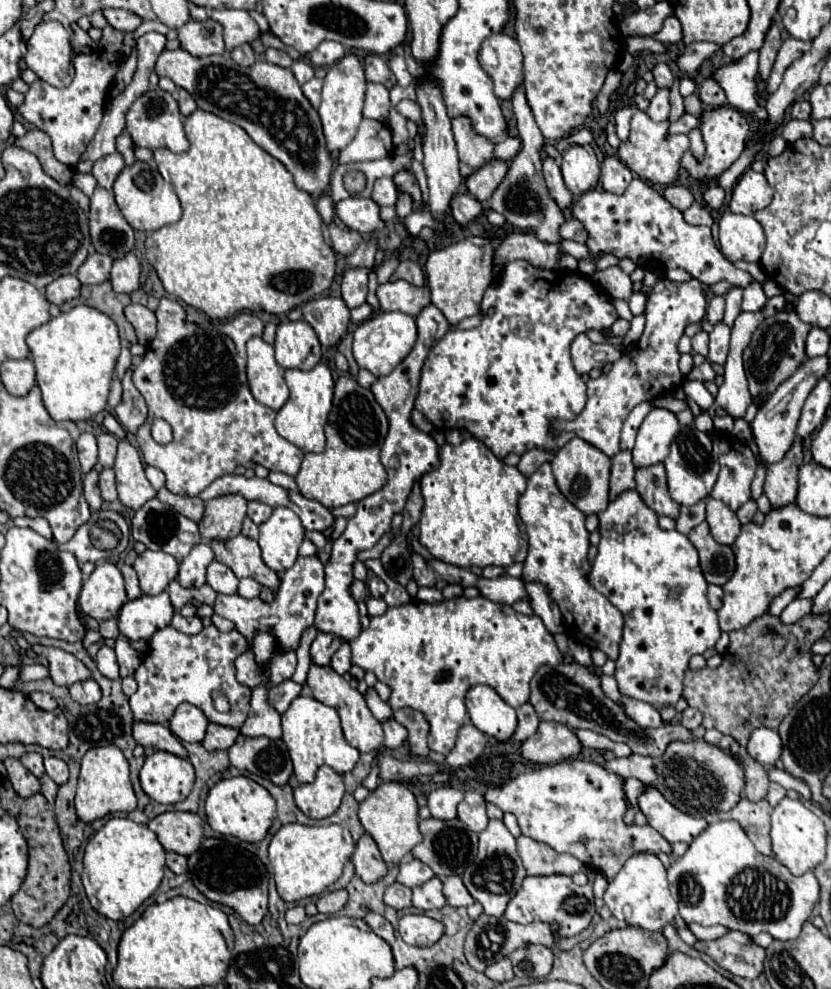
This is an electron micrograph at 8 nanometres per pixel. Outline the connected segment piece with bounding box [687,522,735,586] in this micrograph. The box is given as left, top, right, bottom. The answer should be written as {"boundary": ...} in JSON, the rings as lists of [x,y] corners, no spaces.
{"boundary":[[[701,522],[699,526],[695,526],[687,534],[687,538],[699,552],[699,564],[701,564],[705,580],[717,586],[727,584],[731,574],[735,572],[735,554],[731,546],[717,544],[711,536],[707,522]]]}

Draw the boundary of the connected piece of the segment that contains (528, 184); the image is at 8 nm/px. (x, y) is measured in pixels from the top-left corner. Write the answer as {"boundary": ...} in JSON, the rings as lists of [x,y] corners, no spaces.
{"boundary":[[[523,86],[515,90],[513,112],[515,112],[515,118],[517,118],[517,128],[519,128],[519,138],[521,138],[521,150],[513,158],[505,180],[499,184],[499,188],[491,196],[491,208],[495,212],[503,214],[511,226],[515,226],[519,230],[525,230],[525,232],[533,232],[537,236],[537,240],[559,244],[561,242],[559,228],[565,222],[565,218],[563,218],[565,214],[555,204],[555,200],[549,196],[549,190],[547,190],[545,180],[543,180],[543,172],[541,172],[543,136],[541,136],[541,132],[539,132],[539,128],[537,128],[537,124],[533,120],[533,114],[531,114],[531,110],[527,106]]]}

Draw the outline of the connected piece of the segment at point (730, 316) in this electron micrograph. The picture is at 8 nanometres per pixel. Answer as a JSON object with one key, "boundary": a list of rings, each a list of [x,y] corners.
{"boundary":[[[731,288],[727,294],[725,294],[725,300],[727,300],[727,314],[725,314],[725,324],[731,328],[735,318],[739,316],[741,312],[741,296],[743,296],[743,288]]]}

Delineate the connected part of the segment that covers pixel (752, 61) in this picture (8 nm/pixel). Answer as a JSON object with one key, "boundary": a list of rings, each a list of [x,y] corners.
{"boundary":[[[749,52],[739,62],[731,62],[719,68],[713,78],[721,84],[727,96],[727,104],[739,110],[745,116],[753,116],[763,120],[765,110],[759,104],[757,96],[757,52]]]}

